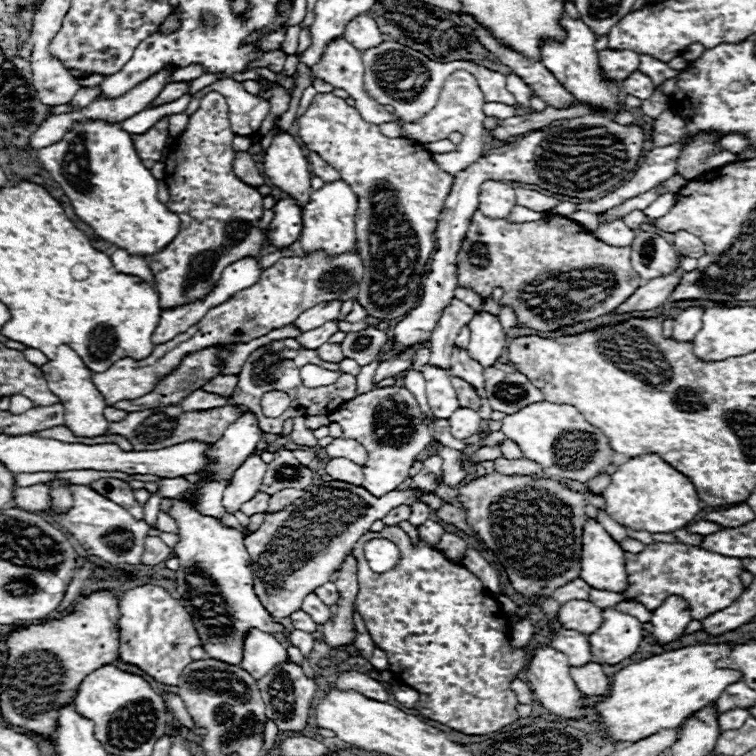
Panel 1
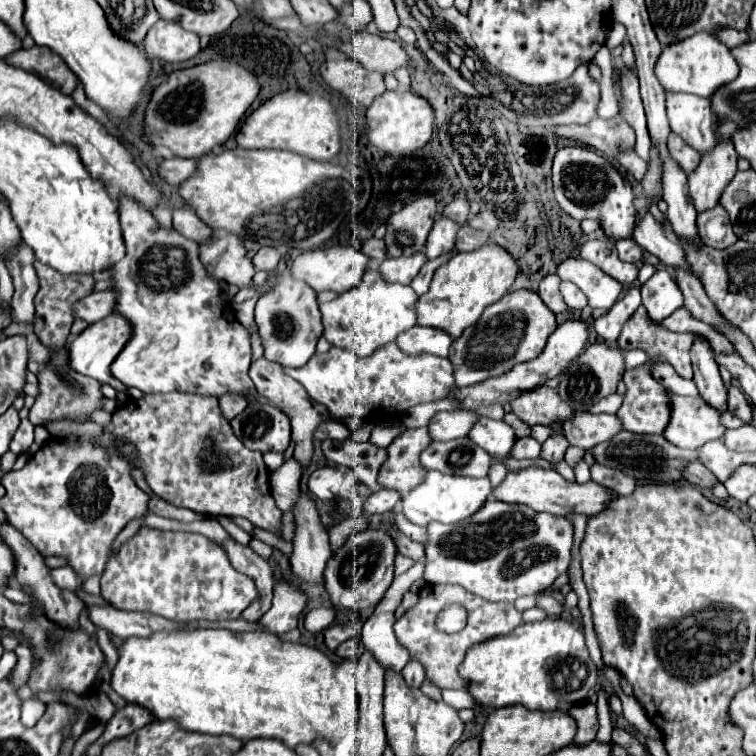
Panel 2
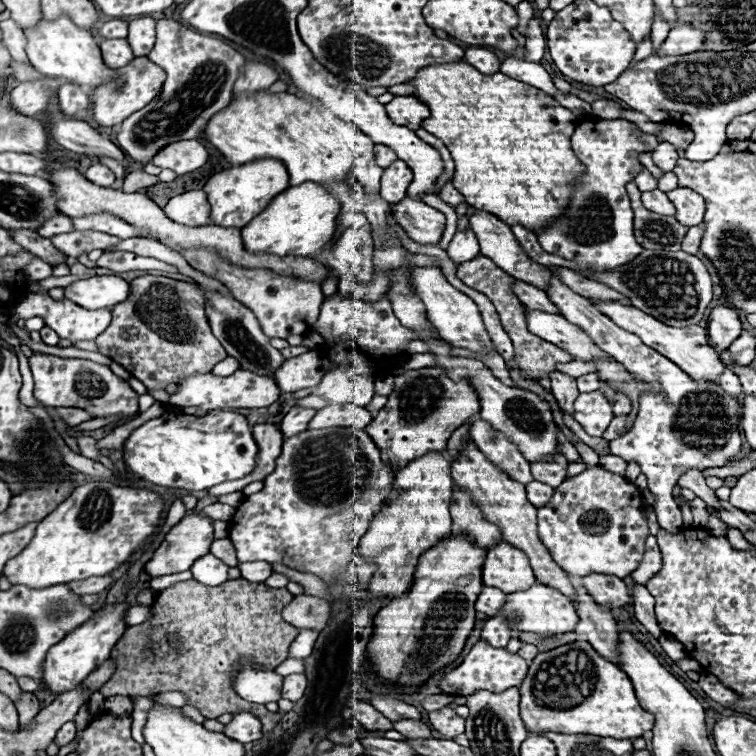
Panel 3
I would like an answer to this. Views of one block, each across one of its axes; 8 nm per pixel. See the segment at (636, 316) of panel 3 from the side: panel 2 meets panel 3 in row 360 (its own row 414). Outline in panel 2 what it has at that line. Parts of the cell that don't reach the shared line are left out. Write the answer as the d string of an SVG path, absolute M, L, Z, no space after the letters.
M672 396L672 418L664 438L678 448L698 450L710 440L722 440L726 428L720 424L720 412L702 398Z

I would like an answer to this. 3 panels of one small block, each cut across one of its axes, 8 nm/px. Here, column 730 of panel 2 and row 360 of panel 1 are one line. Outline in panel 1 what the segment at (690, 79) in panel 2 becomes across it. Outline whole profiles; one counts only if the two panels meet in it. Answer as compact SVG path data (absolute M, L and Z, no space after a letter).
M60 346L56 352L56 360L44 364L42 372L48 382L48 388L60 398L64 406L64 418L66 418L64 426L70 428L74 436L96 438L108 432L108 420L104 418L104 408L106 408L104 398L102 394L98 394L98 390L92 384L92 372L82 364L80 356L72 348Z

